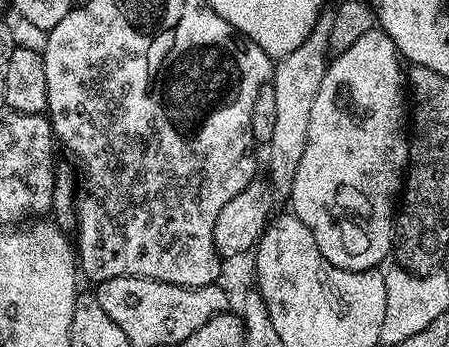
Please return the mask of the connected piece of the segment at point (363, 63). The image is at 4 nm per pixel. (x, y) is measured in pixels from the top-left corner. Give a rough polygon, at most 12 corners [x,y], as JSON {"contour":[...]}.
{"contour":[[334,54],[289,209],[337,267],[392,252],[404,62]]}

